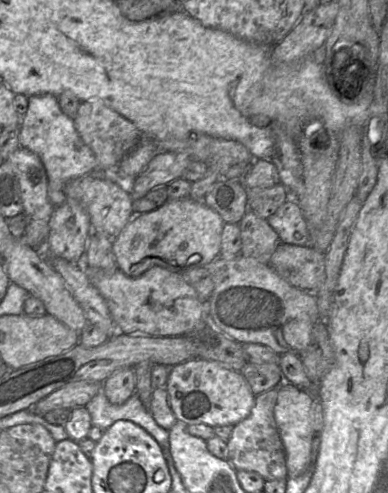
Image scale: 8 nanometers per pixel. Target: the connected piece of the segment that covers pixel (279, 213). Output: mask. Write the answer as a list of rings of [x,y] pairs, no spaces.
[[[293,197],[266,219],[276,231],[280,242],[304,246],[309,244],[309,231],[302,209]]]

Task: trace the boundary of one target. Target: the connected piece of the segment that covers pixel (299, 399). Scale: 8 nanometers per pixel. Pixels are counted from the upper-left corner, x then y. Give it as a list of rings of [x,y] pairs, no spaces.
[[[283,381],[278,387],[277,401],[274,407],[274,418],[286,453],[288,477],[297,477],[305,472],[310,465],[311,443],[311,409],[313,396],[306,390]]]

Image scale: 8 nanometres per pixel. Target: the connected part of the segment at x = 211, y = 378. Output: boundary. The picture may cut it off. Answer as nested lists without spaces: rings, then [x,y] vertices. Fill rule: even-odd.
[[[191,358],[172,366],[165,388],[174,415],[187,425],[234,426],[250,414],[255,402],[255,395],[240,372],[203,358]]]

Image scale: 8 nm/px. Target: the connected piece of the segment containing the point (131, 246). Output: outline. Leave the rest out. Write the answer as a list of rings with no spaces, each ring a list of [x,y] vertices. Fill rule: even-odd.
[[[189,197],[167,200],[157,209],[134,215],[127,225],[112,237],[116,268],[130,277],[138,277],[153,266],[183,273],[205,266],[220,255],[224,221],[203,201]]]

